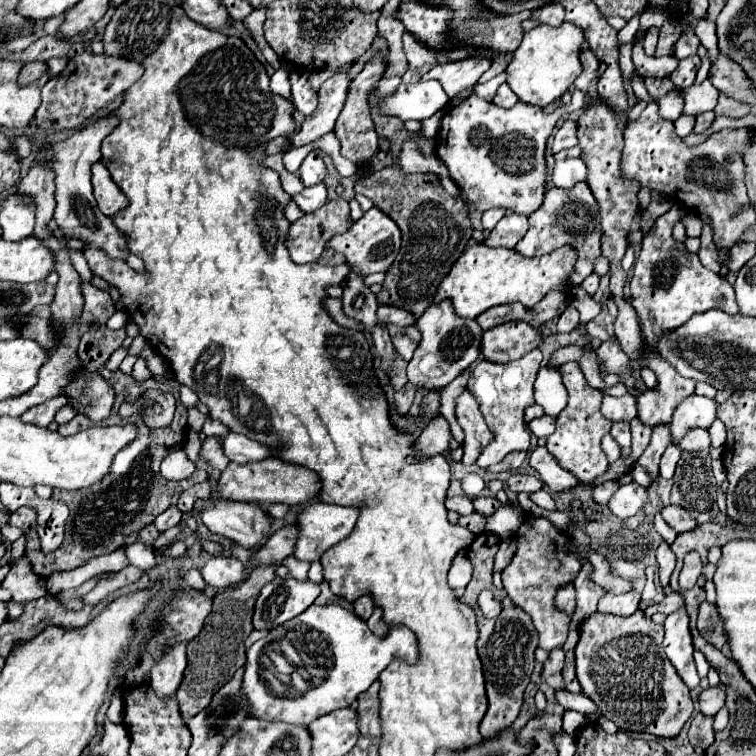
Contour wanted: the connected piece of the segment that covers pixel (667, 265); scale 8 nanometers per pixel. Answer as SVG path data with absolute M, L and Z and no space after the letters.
M676 201L671 209L655 222L655 228L643 238L643 250L637 258L635 274L631 278L631 306L637 310L639 324L641 324L641 334L643 334L643 344L645 344L647 352L657 352L657 342L661 340L661 336L679 328L681 324L685 324L693 314L701 314L701 312L707 312L711 308L719 308L727 314L737 314L739 312L739 306L735 302L735 290L727 282L727 278L721 278L719 274L707 270L699 262L697 254L689 254L683 244L673 240L671 230L686 213L686 206L682 202Z

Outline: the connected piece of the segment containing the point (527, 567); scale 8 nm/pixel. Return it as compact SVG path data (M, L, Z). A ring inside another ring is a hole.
M527 518L527 520L521 524L521 528L517 530L515 540L517 540L517 552L515 552L511 564L503 570L503 588L507 590L507 596L509 596L519 608L523 608L523 610L531 616L533 626L535 626L537 632L539 632L539 648L551 652L553 648L563 646L563 642L567 640L569 622L571 622L571 618L569 618L567 614L563 614L563 612L559 612L559 610L555 608L555 602L553 602L553 600L555 600L555 592L557 592L557 588L561 588L563 584L571 584L571 582L577 578L581 566L579 566L579 562L577 562L575 556L571 556L569 552L565 552L565 548L557 548L557 546L555 546L555 540L559 540L559 530L557 530L549 520L545 520L545 518Z

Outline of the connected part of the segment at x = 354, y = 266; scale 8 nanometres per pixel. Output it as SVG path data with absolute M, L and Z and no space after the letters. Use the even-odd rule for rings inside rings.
M373 206L369 212L365 212L365 216L361 220L353 222L349 232L331 238L331 242L327 246L331 250L335 250L337 254L343 254L345 264L351 268L351 272L367 276L373 272L385 272L391 266L391 262L395 260L399 246L401 246L401 232L387 214L379 212Z

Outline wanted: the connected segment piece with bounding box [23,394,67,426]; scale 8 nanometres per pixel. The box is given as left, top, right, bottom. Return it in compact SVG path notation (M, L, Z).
M63 394L57 396L57 398L51 398L51 400L35 406L31 410L27 410L23 414L23 422L31 422L31 424L37 424L37 426L49 426L53 422L57 410L63 408L65 404L67 404L67 398L63 398Z

